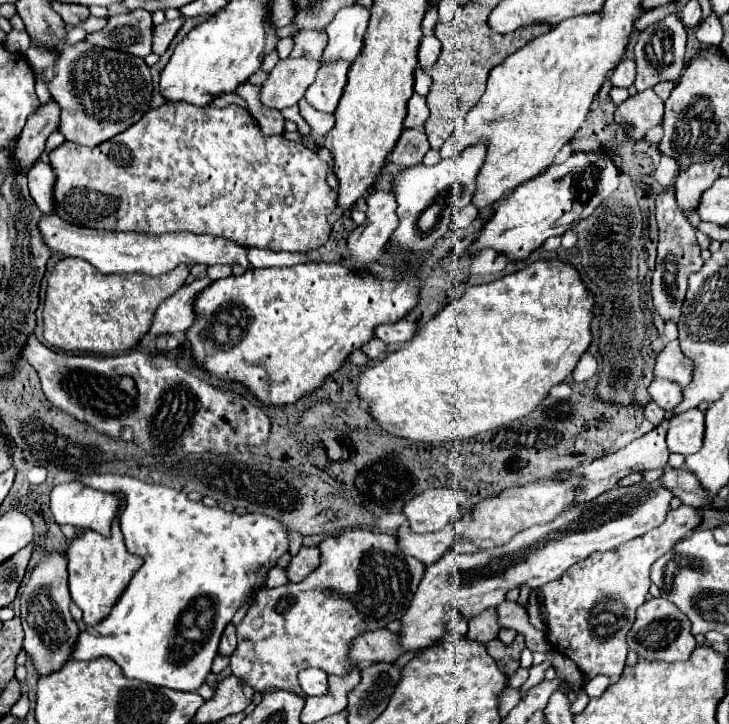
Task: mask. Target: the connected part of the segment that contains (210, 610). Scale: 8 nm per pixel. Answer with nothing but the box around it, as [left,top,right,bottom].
[71,475,289,691]

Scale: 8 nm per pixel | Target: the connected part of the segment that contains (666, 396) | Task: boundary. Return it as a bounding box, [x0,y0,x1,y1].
[649,379,681,411]

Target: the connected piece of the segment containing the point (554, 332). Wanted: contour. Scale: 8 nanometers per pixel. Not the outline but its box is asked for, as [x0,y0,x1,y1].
[359,259,595,441]

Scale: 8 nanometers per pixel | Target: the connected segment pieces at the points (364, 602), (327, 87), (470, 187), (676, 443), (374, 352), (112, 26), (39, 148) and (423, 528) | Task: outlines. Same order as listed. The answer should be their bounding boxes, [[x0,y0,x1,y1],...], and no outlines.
[[231,529,425,695],[305,61,349,113],[391,141,487,255],[667,409,705,455],[361,337,387,359],[85,9,153,57],[15,99,61,169],[403,489,461,533]]

